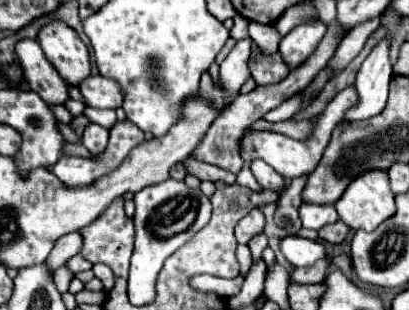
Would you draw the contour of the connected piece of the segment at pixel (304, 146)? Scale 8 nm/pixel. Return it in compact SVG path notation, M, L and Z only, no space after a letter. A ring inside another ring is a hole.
M348 85L346 89L342 89L326 107L326 111L322 113L312 137L308 141L296 141L296 139L290 139L286 135L280 135L280 133L274 133L274 131L254 131L254 129L244 129L242 133L242 139L240 139L240 157L244 159L244 163L250 163L254 159L262 159L266 161L270 167L274 167L282 177L286 179L294 179L294 177L300 177L300 175L306 175L306 173L312 173L322 157L322 151L324 147L328 145L330 141L330 133L332 129L336 127L336 123L346 115L346 111L350 109L350 105L356 105L358 103L358 93L356 93L356 87L354 85Z

